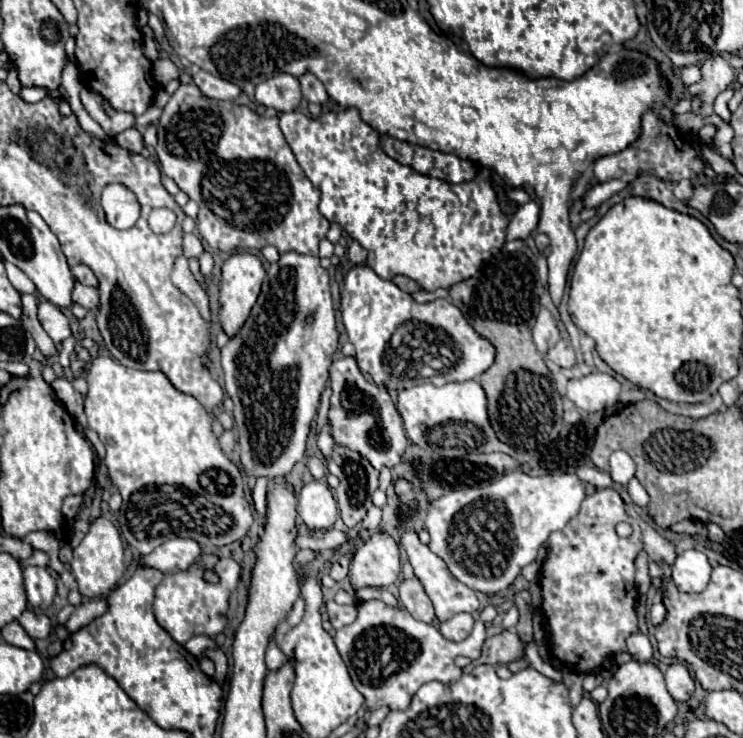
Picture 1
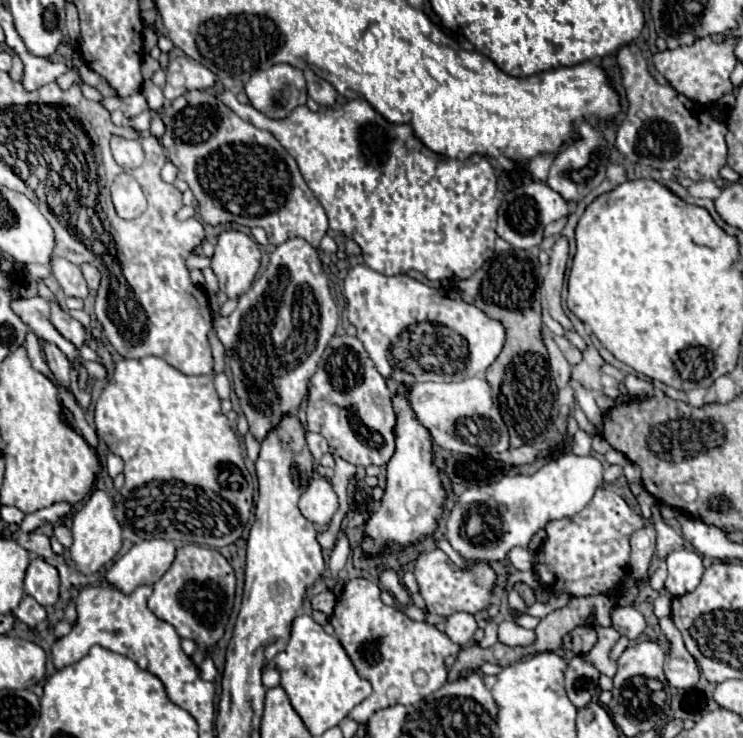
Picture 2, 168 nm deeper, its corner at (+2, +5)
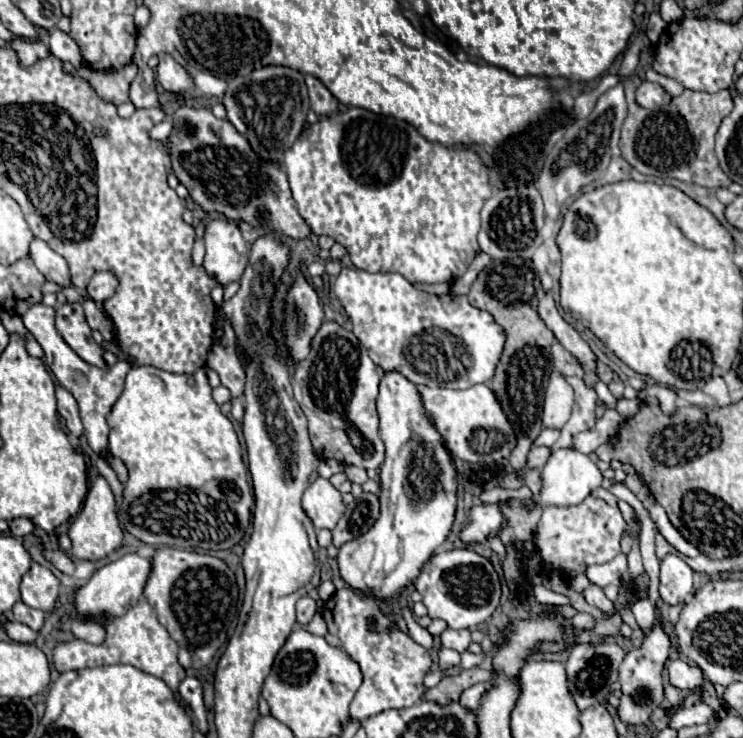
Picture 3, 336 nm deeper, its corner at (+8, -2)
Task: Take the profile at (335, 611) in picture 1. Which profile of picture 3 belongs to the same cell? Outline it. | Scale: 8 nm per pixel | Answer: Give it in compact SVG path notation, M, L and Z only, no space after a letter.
M302 597L298 603L296 603L296 613L298 613L298 623L300 625L306 625L314 615L316 615L316 611L318 611L318 605L316 605L316 601L314 599L310 599L310 597Z

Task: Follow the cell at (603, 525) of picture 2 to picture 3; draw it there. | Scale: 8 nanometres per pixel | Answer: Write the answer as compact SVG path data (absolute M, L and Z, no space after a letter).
M590 495L576 507L546 507L538 521L534 543L548 571L562 571L574 579L586 573L588 565L612 561L620 553L620 539L626 533L630 533L630 525L624 521L620 509Z

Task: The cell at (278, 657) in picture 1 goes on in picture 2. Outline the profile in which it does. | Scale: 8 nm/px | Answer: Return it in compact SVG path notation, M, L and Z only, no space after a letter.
M268 664L268 666L266 666L266 670L264 670L264 674L262 674L262 684L264 684L266 688L276 688L276 686L280 684L280 674L278 674L278 670L274 668L274 664Z

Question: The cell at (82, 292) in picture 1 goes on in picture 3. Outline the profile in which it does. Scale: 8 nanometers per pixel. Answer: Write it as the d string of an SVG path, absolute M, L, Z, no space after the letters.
M40 239L32 241L30 257L32 257L34 265L38 267L38 271L46 277L46 281L52 281L60 287L72 287L66 261L58 253L54 253L44 241L40 241Z

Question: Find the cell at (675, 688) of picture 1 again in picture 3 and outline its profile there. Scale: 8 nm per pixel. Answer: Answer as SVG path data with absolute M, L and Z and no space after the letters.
M672 659L666 667L668 681L670 685L682 689L682 691L692 691L702 685L702 671L694 663L688 663L684 659Z

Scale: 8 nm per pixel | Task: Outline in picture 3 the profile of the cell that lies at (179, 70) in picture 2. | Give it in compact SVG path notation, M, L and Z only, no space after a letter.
M170 55L160 57L160 63L156 67L156 79L168 93L186 93L194 87L190 73L182 65L178 65Z

